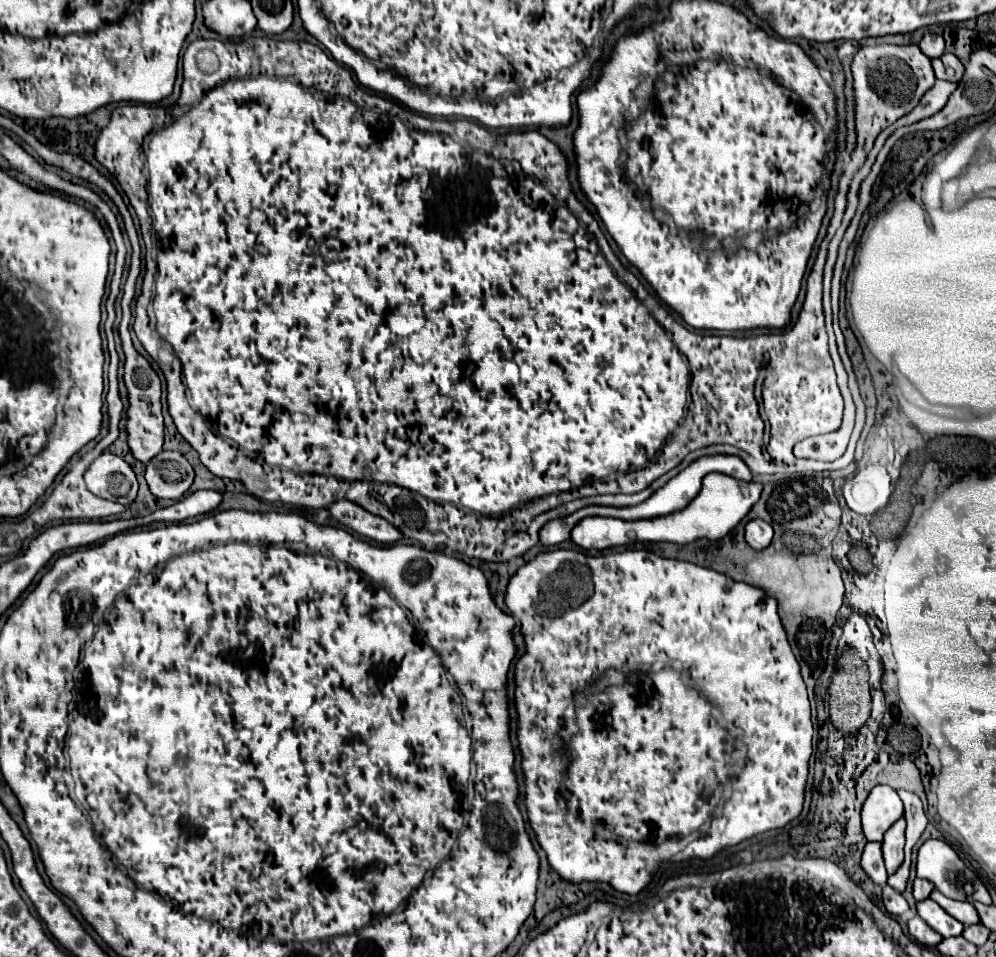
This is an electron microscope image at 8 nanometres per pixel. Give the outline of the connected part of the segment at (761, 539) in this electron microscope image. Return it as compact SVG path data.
M760 518L750 520L746 524L746 542L754 548L754 550L762 550L772 542L772 526Z

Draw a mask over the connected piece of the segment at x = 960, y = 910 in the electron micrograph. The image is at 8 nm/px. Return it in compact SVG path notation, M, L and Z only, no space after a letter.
M934 890L930 894L930 898L934 898L934 902L938 902L950 916L954 916L958 922L962 922L964 926L970 926L970 924L978 924L978 914L976 914L976 908L970 904L970 902L958 902L958 900L952 900L952 898L946 898L942 892Z

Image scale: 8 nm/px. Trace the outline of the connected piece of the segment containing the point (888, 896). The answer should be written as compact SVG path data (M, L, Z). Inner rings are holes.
M884 886L882 890L882 902L886 906L886 912L892 916L902 916L908 910L908 902L904 900L904 896L900 892L896 892L890 886Z

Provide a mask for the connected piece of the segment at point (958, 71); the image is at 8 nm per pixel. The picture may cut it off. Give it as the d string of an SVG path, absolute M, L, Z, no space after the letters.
M946 52L940 58L932 60L932 68L938 80L946 80L946 82L960 82L962 74L964 74L964 66L960 62L958 56Z

